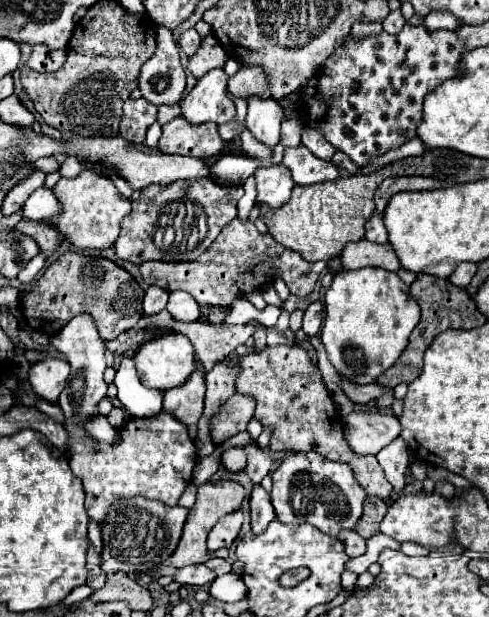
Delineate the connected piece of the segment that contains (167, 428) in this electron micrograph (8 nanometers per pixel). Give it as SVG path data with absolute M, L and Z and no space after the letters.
M159 412L151 418L133 418L123 430L119 430L117 444L99 442L99 452L89 448L71 448L69 446L69 466L73 474L83 482L85 490L85 508L89 518L101 524L105 518L105 510L119 496L135 496L141 494L149 500L167 502L167 506L175 506L187 484L191 482L193 468L197 464L197 448L189 438L187 426L181 426L171 414Z

